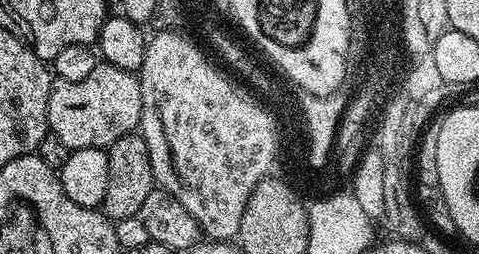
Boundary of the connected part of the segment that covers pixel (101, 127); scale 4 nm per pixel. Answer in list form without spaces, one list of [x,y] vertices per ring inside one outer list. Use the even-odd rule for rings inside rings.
[[[99,64],[84,80],[55,81],[46,101],[46,124],[49,133],[60,136],[69,150],[110,147],[113,142],[139,129],[144,103],[138,75],[133,70]]]

